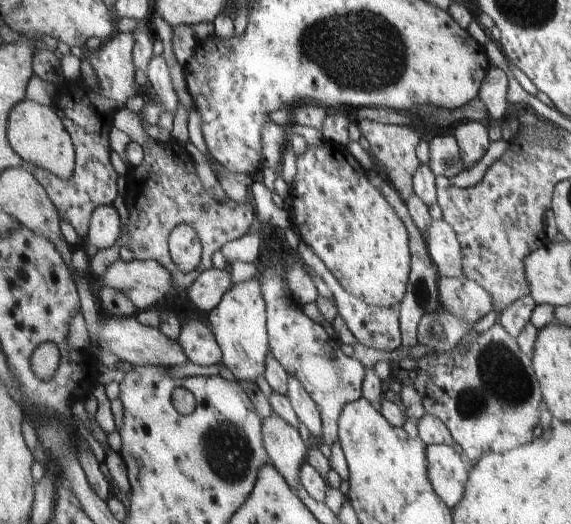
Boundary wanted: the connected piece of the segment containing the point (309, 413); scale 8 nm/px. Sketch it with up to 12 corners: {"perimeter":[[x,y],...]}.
{"perimeter":[[289,377],[288,397],[311,435],[324,439],[319,405]]}

